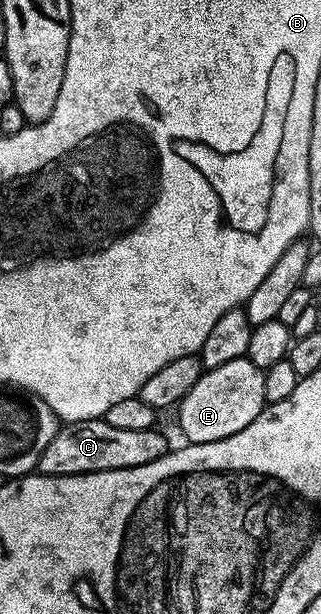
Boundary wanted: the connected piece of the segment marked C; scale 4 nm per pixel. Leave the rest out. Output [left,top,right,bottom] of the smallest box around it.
[36,418,171,476]

